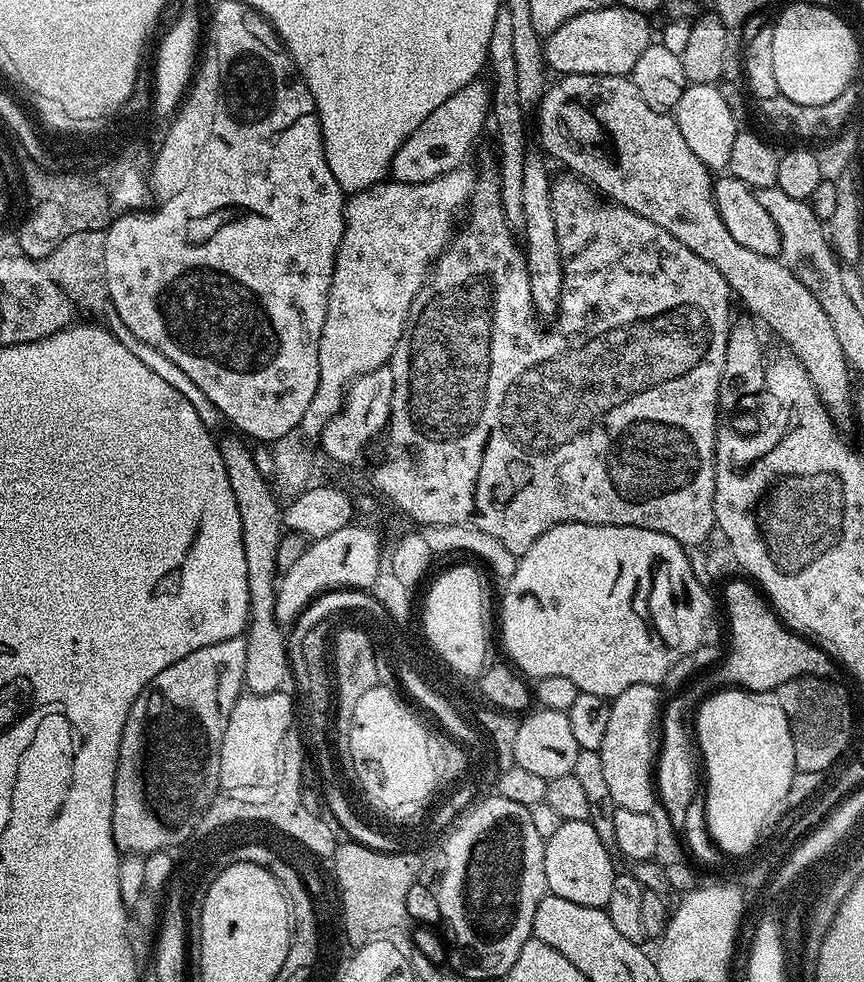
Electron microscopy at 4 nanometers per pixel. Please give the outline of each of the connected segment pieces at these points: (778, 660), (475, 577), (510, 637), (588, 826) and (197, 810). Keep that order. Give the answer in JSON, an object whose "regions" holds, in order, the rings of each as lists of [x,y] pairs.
{"regions":[[[[743,579],[732,580],[724,588],[724,608],[728,611],[728,653],[709,676],[698,677],[681,696],[673,698],[673,706],[681,708],[681,713],[691,713],[701,701],[725,686],[753,694],[772,694],[782,682],[790,682],[799,676],[828,678],[833,675],[833,657],[819,643],[793,632],[776,615],[757,585],[751,579]]],[[[468,564],[448,568],[426,588],[426,630],[432,632],[434,647],[440,648],[459,671],[477,672],[489,663],[488,632],[484,629],[484,584],[480,572]]],[[[582,522],[554,526],[546,530],[546,534],[539,536],[534,546],[530,546],[530,550],[526,550],[524,555],[517,559],[514,574],[503,587],[504,597],[500,600],[500,636],[504,639],[505,650],[508,651],[507,659],[525,677],[539,678],[555,674],[562,678],[570,678],[570,682],[574,682],[574,686],[578,686],[581,692],[598,694],[605,698],[622,694],[622,690],[630,690],[630,686],[663,685],[662,682],[667,678],[668,671],[683,656],[690,655],[699,646],[700,639],[704,636],[704,627],[712,616],[712,596],[707,592],[709,589],[706,585],[694,576],[685,545],[666,534],[658,534],[654,530],[634,526],[583,524]]],[[[591,819],[563,821],[557,832],[544,841],[548,892],[569,902],[578,902],[578,906],[607,909],[610,889],[614,887],[614,878],[618,874],[618,868],[612,865],[612,856],[602,838],[598,838],[598,830],[594,830]]],[[[243,635],[214,646],[202,646],[186,658],[178,658],[162,674],[145,686],[134,702],[122,730],[118,750],[118,766],[114,778],[114,814],[112,833],[121,853],[136,853],[147,857],[153,852],[176,850],[179,844],[192,840],[196,824],[209,804],[217,799],[220,788],[220,747],[230,710],[245,691],[246,650]]]]}

